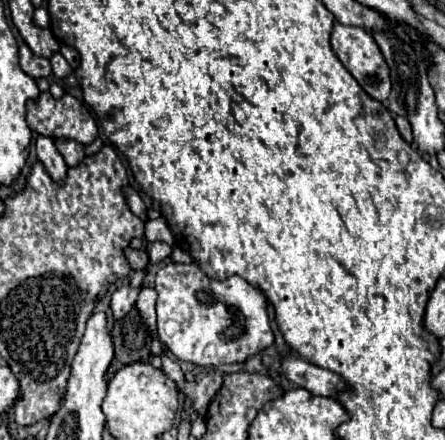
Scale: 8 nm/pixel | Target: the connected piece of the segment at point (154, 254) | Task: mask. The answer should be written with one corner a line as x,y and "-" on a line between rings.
163,241
153,243
153,245
151,245
151,251
149,251
151,261
161,261
161,259
169,257
169,253
171,253
171,247
169,247
167,243
163,243

